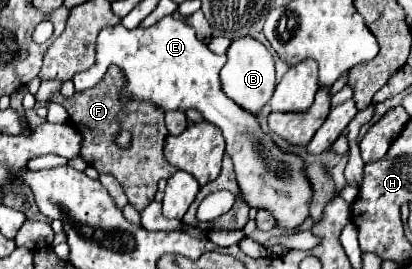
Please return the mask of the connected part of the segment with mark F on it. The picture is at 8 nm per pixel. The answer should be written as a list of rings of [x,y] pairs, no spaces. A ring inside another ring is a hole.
[[[109,67],[105,77],[91,89],[75,93],[73,97],[63,97],[59,91],[55,91],[49,101],[59,103],[69,113],[69,123],[81,133],[81,151],[79,157],[95,167],[99,173],[113,175],[125,189],[125,195],[129,203],[141,211],[145,209],[155,193],[159,179],[169,179],[177,169],[167,163],[163,157],[163,143],[167,137],[163,115],[165,111],[159,111],[155,103],[127,99],[123,101],[123,89],[125,89],[125,75],[119,71],[119,67]],[[127,129],[133,135],[133,145],[129,149],[115,147],[115,135]]]

